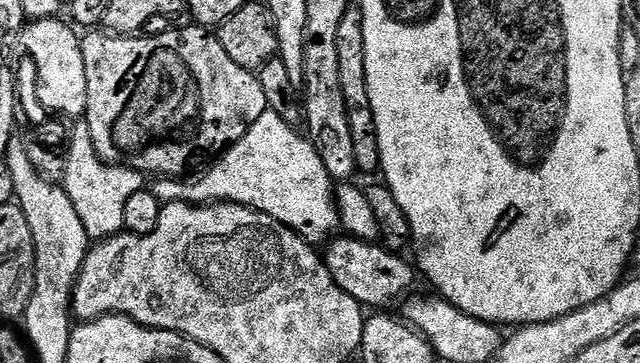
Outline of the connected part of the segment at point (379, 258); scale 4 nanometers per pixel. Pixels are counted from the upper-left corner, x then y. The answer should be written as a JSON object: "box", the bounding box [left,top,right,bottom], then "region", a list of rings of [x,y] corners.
{"box":[325,234,417,310],"region":[[[346,234],[338,235],[325,248],[325,263],[333,282],[337,282],[337,286],[341,286],[341,290],[345,290],[349,298],[353,298],[367,310],[386,309],[383,308],[386,304],[399,299],[402,301],[412,291],[410,288],[415,284],[417,272],[410,263],[407,265],[403,258],[400,253],[384,248],[382,243],[356,240],[354,236]]]}

